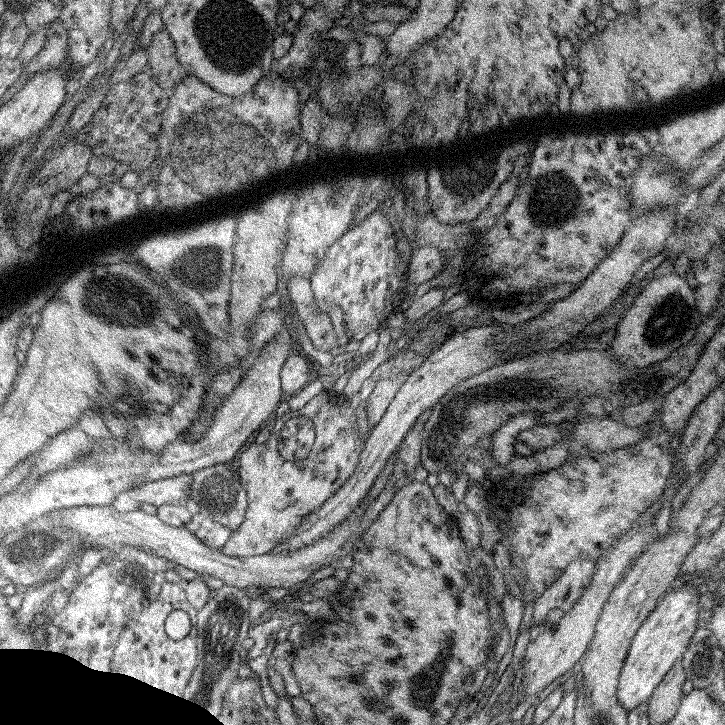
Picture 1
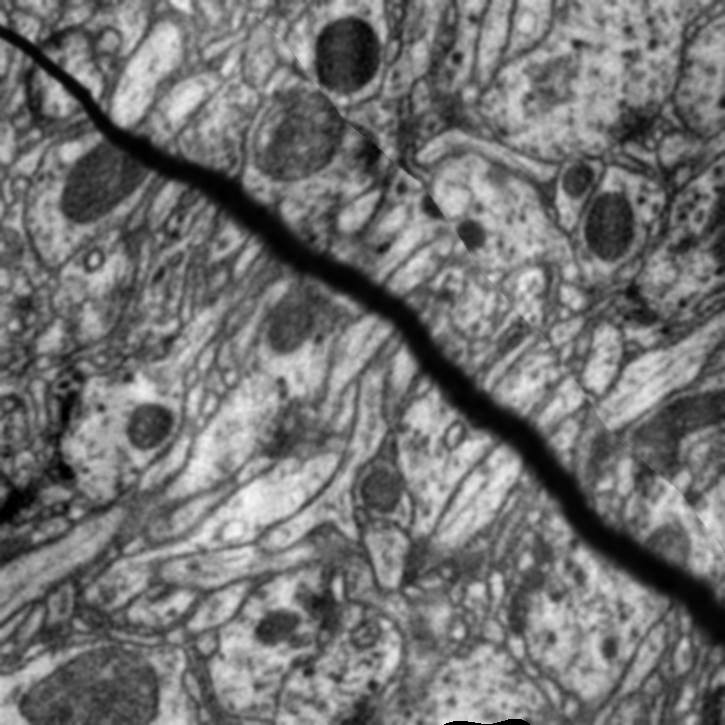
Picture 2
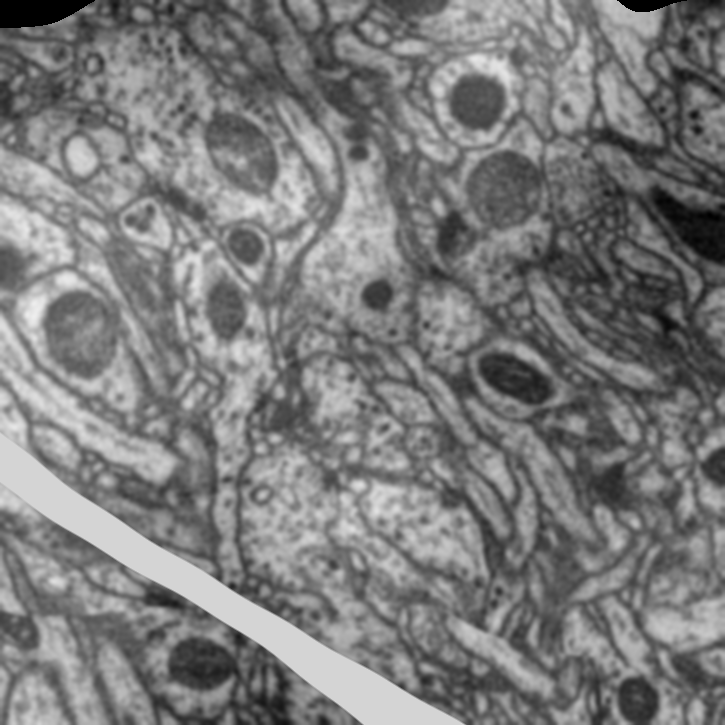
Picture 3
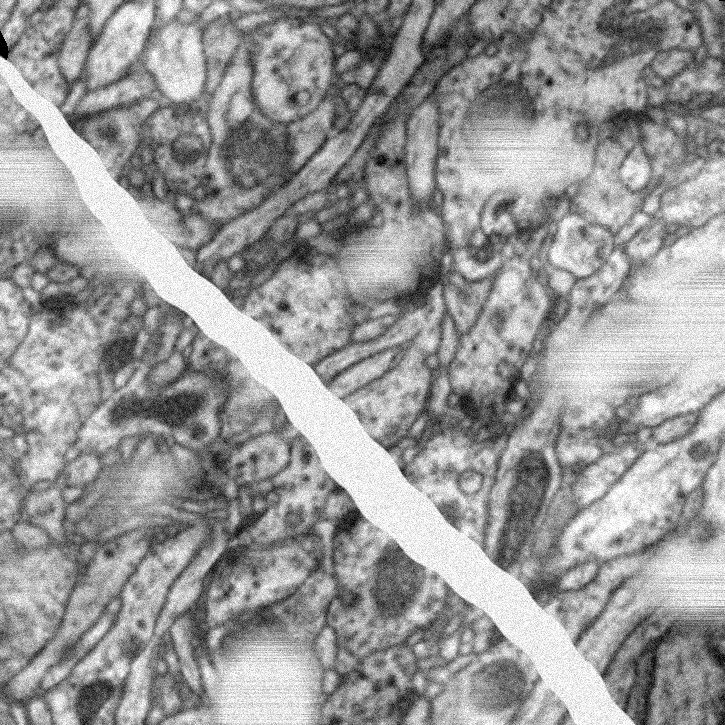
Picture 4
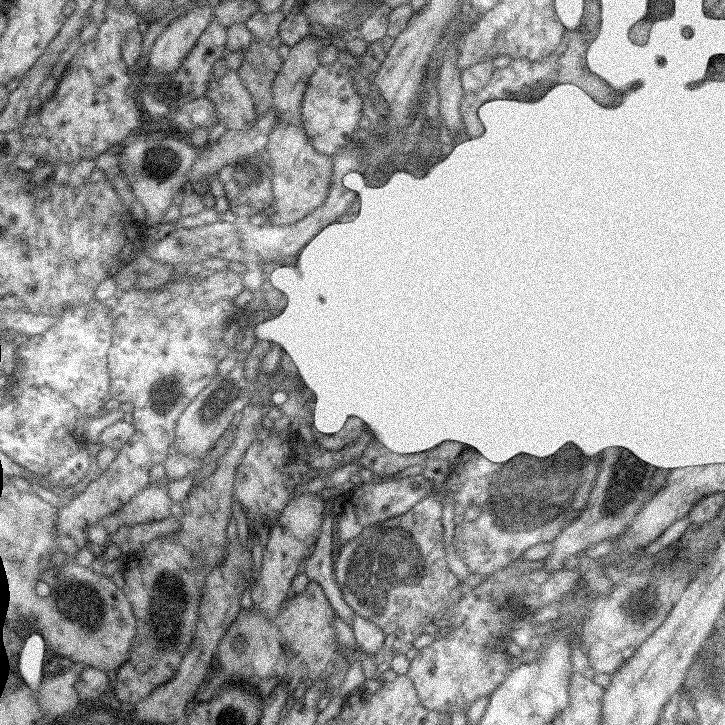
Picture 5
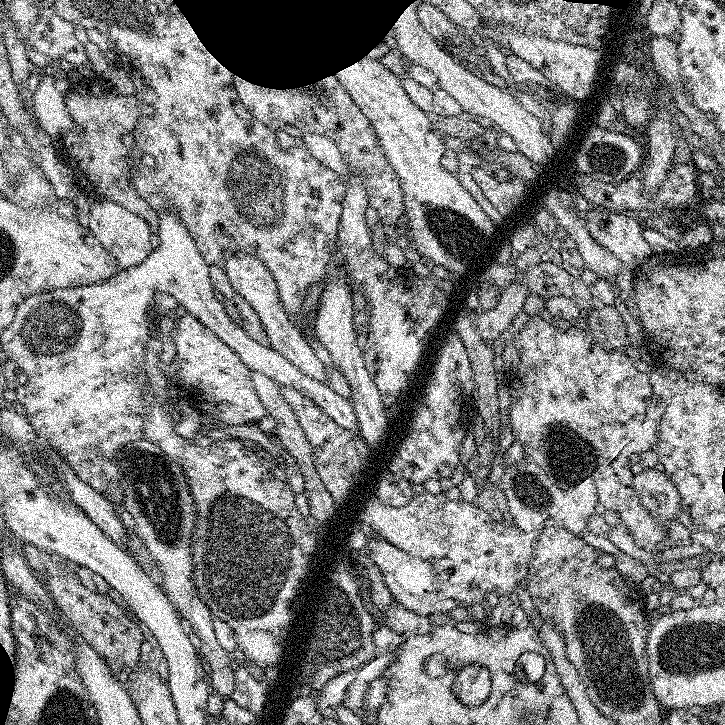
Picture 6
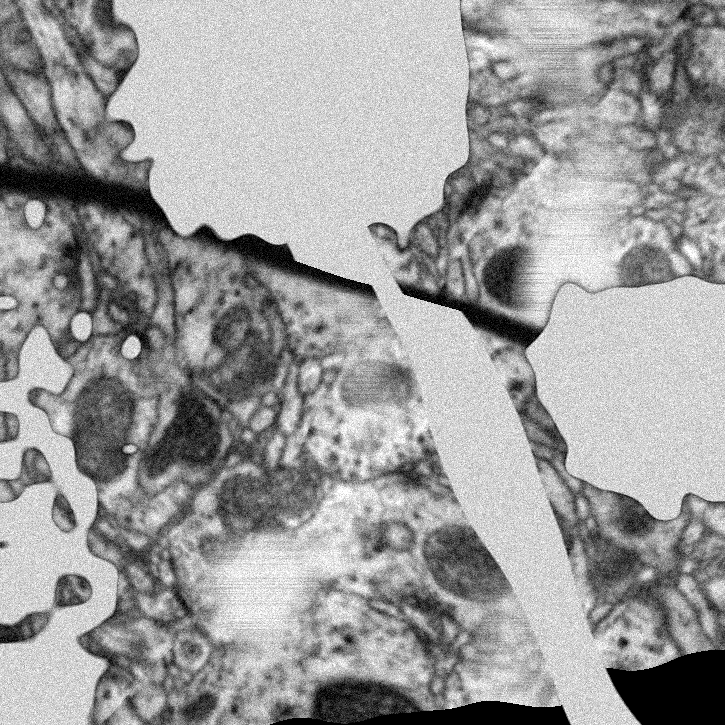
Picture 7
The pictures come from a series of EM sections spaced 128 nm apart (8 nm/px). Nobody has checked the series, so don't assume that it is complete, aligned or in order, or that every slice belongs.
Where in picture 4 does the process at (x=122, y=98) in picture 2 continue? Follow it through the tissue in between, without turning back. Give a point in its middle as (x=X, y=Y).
(x=126, y=32)

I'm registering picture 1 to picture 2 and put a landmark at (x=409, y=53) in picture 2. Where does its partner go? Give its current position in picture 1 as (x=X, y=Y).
(x=303, y=40)

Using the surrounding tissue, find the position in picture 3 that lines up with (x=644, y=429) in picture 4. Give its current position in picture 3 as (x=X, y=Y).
(x=68, y=438)

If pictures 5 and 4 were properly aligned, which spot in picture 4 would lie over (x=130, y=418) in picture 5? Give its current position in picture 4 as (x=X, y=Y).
(x=21, y=426)

